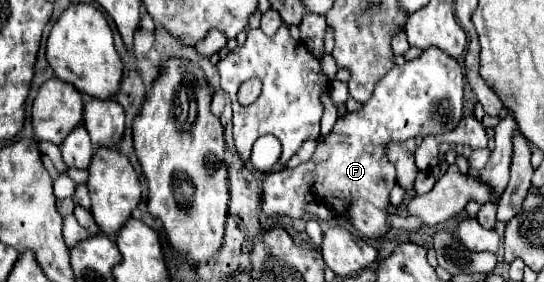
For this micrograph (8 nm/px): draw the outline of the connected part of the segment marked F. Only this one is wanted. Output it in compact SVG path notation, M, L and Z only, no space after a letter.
M427 48L419 58L405 62L403 66L393 66L379 84L375 84L373 96L359 106L355 112L345 112L337 118L335 126L327 136L321 136L317 140L317 148L311 154L307 162L301 162L293 170L279 170L271 172L263 182L263 196L261 196L261 208L269 218L275 216L289 216L293 220L299 220L305 216L305 204L317 202L329 206L337 216L347 218L363 236L373 240L383 240L387 232L391 230L391 200L389 192L397 184L395 182L395 166L387 158L387 146L391 142L405 142L409 138L417 136L439 136L443 132L449 132L457 128L461 116L463 116L463 68L459 62L445 52L439 52L439 48Z

